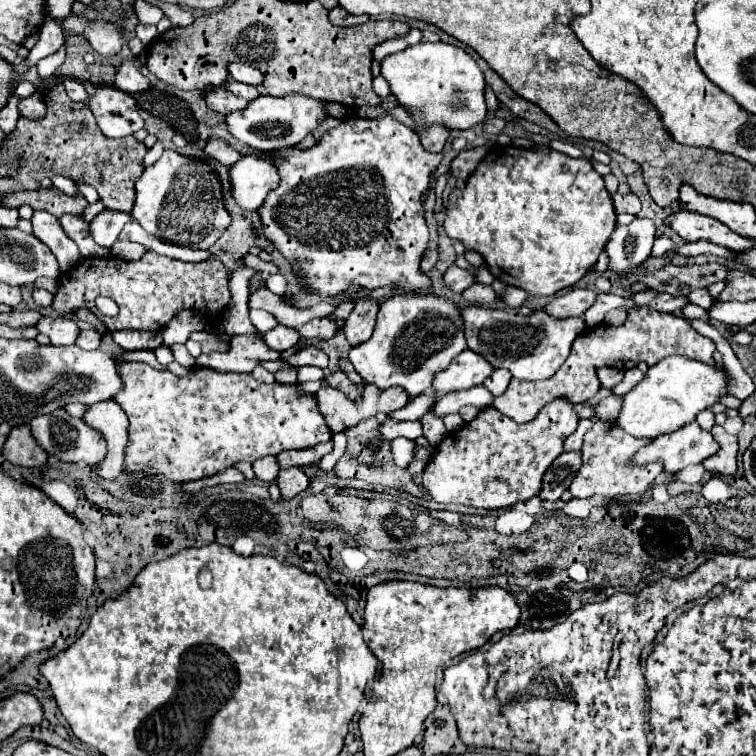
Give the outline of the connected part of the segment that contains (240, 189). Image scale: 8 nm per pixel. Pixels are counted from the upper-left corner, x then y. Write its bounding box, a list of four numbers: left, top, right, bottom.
[230,155,280,211]

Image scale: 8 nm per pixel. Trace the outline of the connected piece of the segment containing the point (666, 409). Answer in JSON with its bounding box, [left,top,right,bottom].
[616,357,728,437]

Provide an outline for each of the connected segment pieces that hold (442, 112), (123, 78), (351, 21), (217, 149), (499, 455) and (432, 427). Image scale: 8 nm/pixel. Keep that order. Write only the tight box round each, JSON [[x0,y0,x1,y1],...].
[[382,43,488,129],[116,61,150,93],[330,7,360,27],[204,139,242,165],[422,397,578,509],[420,413,446,447]]

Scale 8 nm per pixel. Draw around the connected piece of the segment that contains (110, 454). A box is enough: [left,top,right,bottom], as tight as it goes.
[84,401,128,479]

